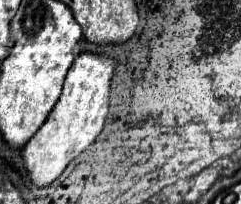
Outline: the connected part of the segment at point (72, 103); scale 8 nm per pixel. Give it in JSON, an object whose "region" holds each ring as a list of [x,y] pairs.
{"region":[[[80,53],[64,81],[62,95],[54,109],[50,111],[48,119],[36,131],[36,135],[24,145],[24,163],[30,173],[32,183],[38,187],[50,185],[66,165],[76,159],[102,131],[104,119],[108,115],[108,97],[110,97],[110,81],[114,77],[118,61],[108,57],[106,53]]]}

